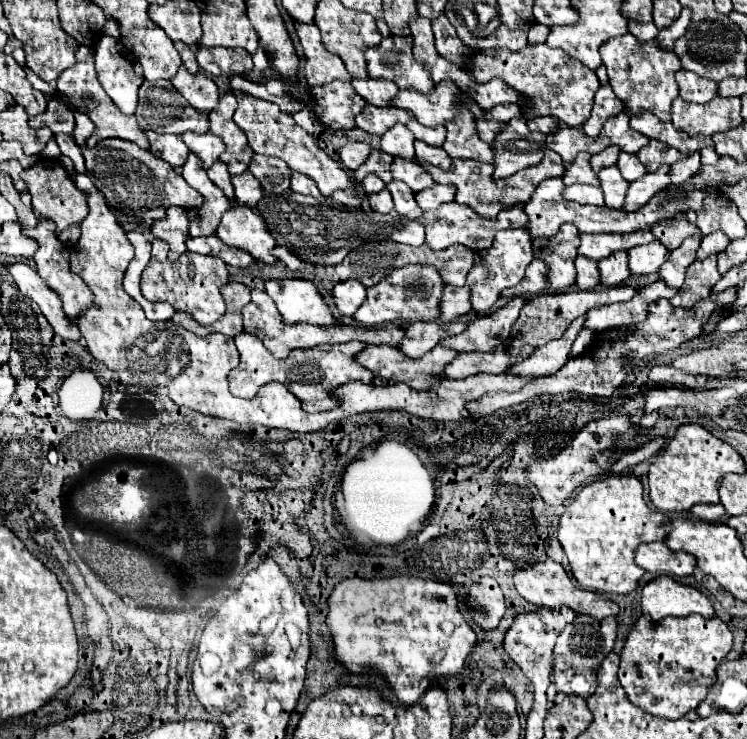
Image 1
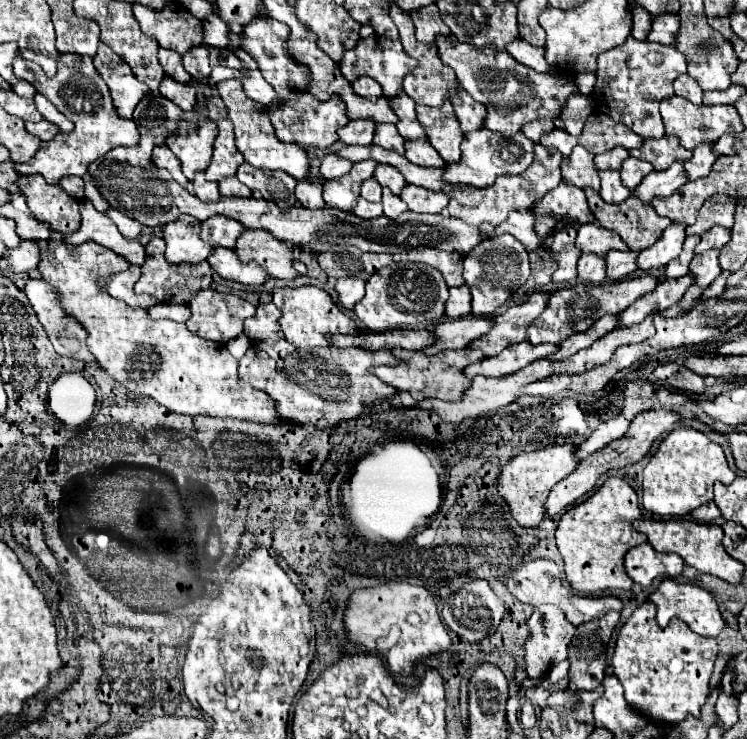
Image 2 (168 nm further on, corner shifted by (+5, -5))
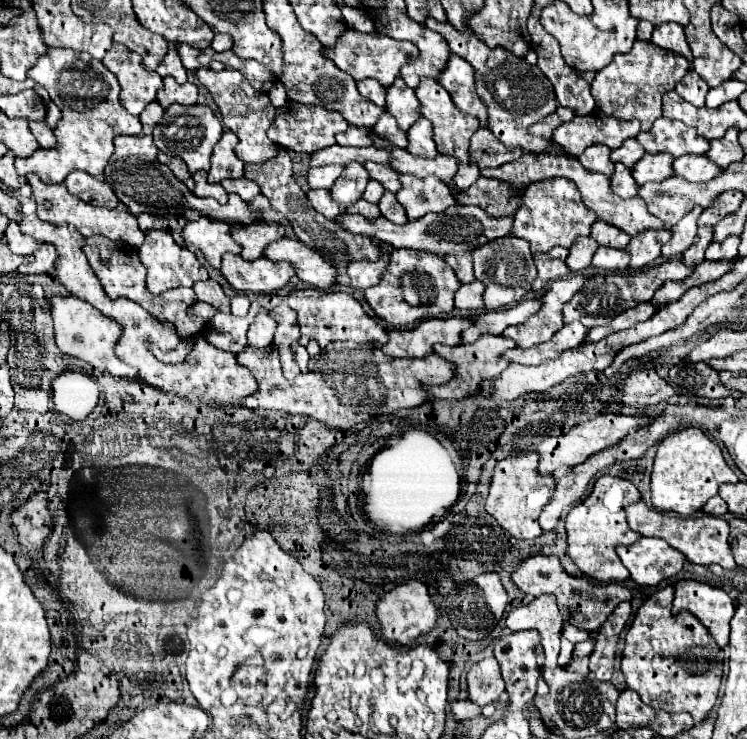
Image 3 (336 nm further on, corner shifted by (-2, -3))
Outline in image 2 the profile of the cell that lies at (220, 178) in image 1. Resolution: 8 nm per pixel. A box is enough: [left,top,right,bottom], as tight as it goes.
[193,172,221,202]

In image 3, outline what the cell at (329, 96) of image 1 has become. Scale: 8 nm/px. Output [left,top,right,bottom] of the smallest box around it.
[270,100,350,152]

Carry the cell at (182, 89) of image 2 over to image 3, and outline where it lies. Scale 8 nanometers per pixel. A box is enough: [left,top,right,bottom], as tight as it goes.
[158,76,198,108]

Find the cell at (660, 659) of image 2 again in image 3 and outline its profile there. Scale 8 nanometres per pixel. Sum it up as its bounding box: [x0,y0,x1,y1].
[622,586,722,722]

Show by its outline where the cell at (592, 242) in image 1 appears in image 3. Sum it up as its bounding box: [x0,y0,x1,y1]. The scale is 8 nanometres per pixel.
[590,220,630,248]

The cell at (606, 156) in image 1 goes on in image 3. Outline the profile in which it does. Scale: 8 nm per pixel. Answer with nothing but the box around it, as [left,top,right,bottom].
[610,140,644,168]

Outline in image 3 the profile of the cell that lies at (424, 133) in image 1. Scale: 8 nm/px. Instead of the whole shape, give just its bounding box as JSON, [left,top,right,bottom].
[386,78,422,130]

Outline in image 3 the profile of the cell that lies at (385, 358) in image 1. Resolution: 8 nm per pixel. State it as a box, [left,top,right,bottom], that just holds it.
[426,336,514,400]

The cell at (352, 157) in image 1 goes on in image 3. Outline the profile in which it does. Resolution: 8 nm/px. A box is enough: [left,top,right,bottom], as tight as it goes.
[308,166,342,188]

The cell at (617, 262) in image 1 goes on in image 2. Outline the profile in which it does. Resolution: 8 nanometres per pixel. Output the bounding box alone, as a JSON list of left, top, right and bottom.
[607,250,639,282]

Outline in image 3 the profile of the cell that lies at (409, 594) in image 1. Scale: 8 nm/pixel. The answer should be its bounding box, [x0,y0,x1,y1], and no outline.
[376,580,438,646]

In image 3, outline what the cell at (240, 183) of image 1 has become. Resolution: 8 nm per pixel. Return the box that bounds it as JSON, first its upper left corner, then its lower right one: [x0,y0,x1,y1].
[220,178,260,202]

